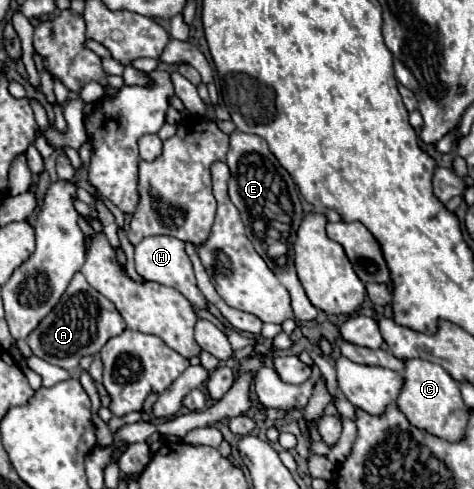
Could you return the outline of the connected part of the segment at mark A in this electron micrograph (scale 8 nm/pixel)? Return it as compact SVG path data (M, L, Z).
M77 272L71 284L67 286L65 294L61 296L59 304L31 332L27 344L31 352L41 360L61 366L65 370L73 370L79 366L79 360L83 356L97 354L109 338L119 336L123 330L125 330L125 320L121 318L117 308L95 288L91 288L81 272Z

